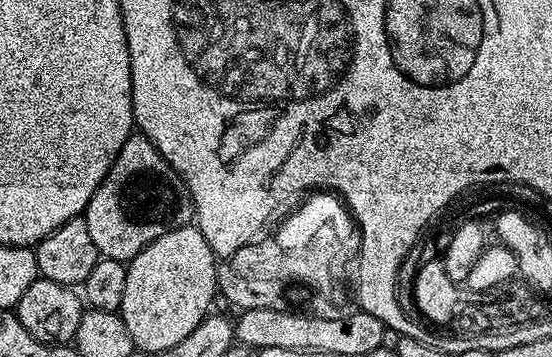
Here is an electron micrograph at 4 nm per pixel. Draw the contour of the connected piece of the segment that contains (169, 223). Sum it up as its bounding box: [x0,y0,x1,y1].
[84,132,194,263]

